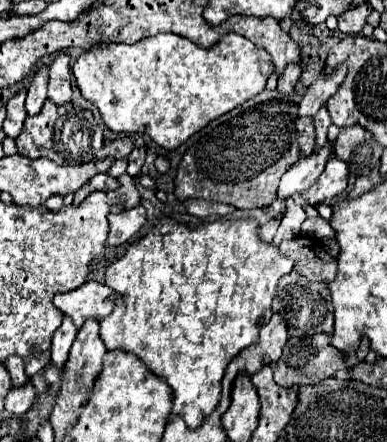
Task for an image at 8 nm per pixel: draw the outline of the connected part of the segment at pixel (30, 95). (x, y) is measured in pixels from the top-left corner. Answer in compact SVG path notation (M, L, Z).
M41 67L35 71L31 85L27 89L27 101L25 101L25 109L29 115L35 115L41 111L45 99L47 99L47 81L49 81L49 69Z

